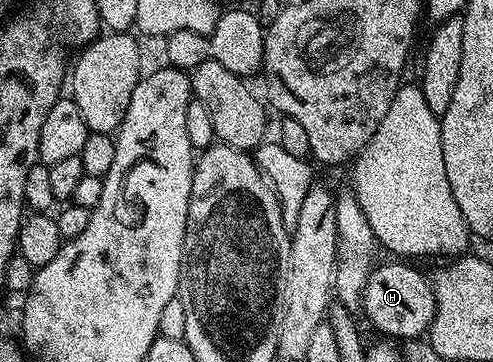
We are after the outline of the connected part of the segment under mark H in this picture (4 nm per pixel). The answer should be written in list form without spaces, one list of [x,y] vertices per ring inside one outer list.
[[[395,262],[399,264],[383,264],[381,263],[378,266],[372,268],[371,273],[368,276],[367,285],[364,287],[362,292],[362,303],[361,303],[361,312],[364,312],[367,315],[367,320],[372,324],[373,327],[376,328],[379,332],[384,332],[384,337],[394,338],[396,341],[402,342],[407,339],[413,339],[416,337],[422,337],[424,333],[426,333],[427,329],[430,328],[431,323],[433,322],[433,318],[435,317],[435,292],[431,288],[431,280],[428,277],[423,277],[421,273],[418,272],[417,269],[414,268],[414,263],[411,262]]]

